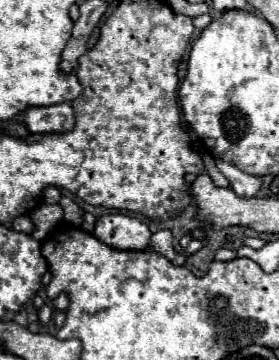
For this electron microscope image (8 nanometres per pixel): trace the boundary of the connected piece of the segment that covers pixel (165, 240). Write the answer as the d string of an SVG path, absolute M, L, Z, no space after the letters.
M158 230L158 232L152 236L152 240L150 240L150 244L146 246L146 250L148 250L148 252L156 252L156 254L166 256L166 258L168 258L170 262L174 262L176 266L184 264L184 260L186 260L180 252L174 250L170 230Z

